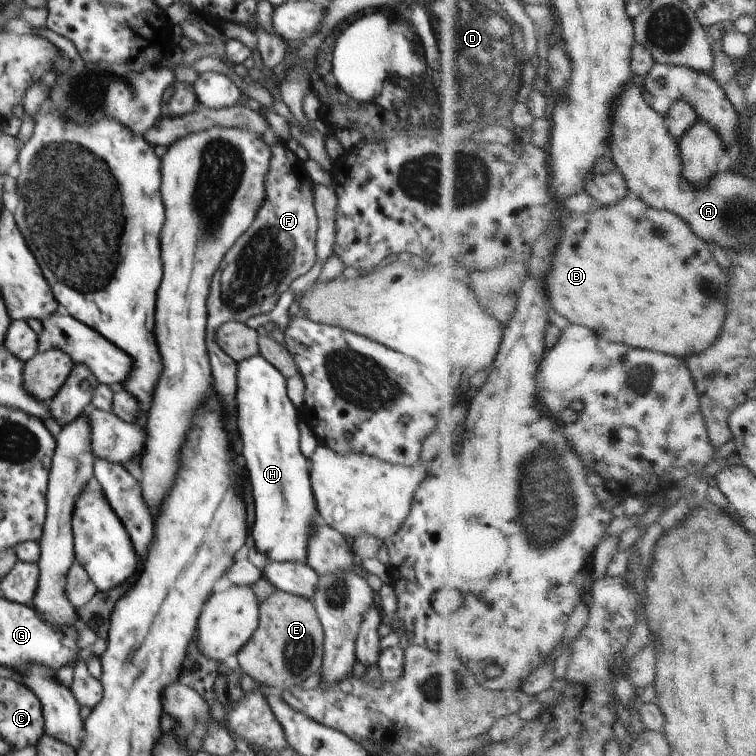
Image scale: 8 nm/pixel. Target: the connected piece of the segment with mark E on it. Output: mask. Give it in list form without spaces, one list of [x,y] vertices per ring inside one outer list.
[[[281,590],[274,591],[266,600],[259,605],[259,625],[246,642],[238,651],[238,664],[243,674],[248,674],[253,680],[264,687],[288,690],[292,686],[301,685],[307,678],[318,674],[322,668],[324,654],[324,628],[313,602],[289,592]]]

